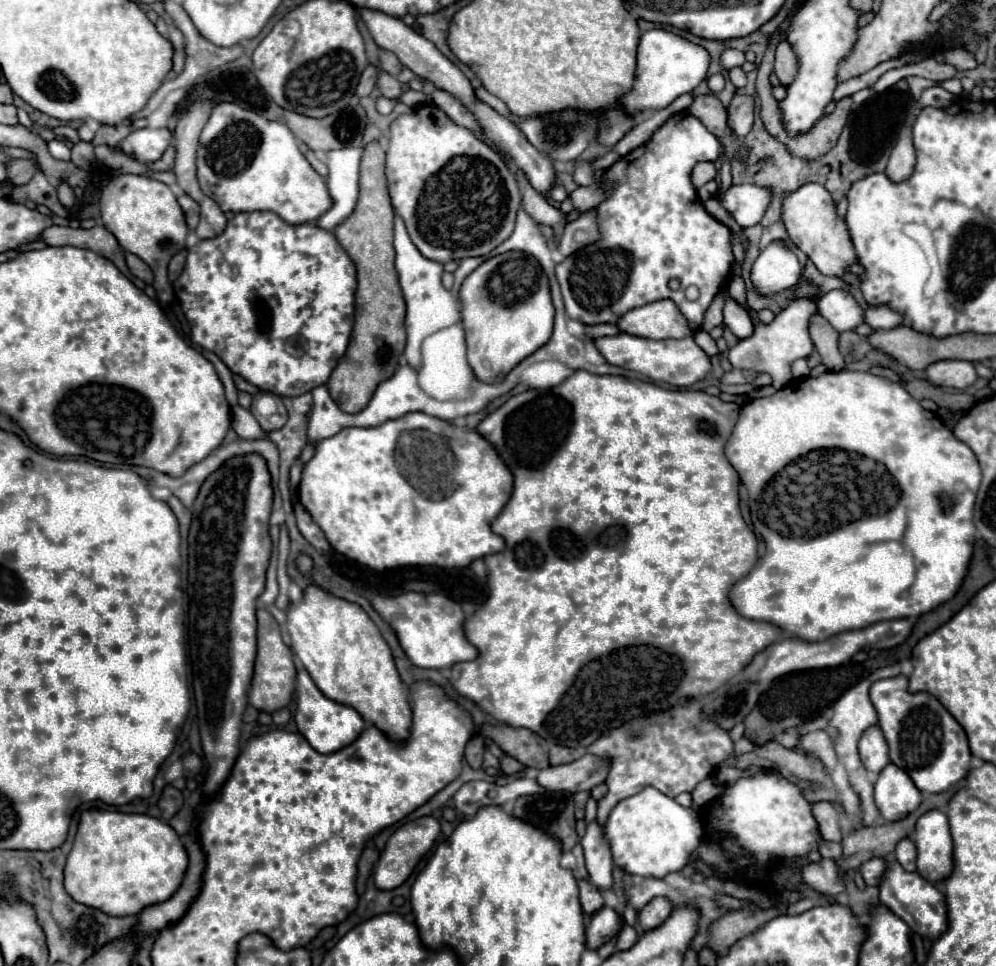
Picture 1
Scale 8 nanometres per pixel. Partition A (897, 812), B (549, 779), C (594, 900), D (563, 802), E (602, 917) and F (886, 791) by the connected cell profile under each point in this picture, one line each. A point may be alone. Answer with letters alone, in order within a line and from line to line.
A F
B
C
D
E

